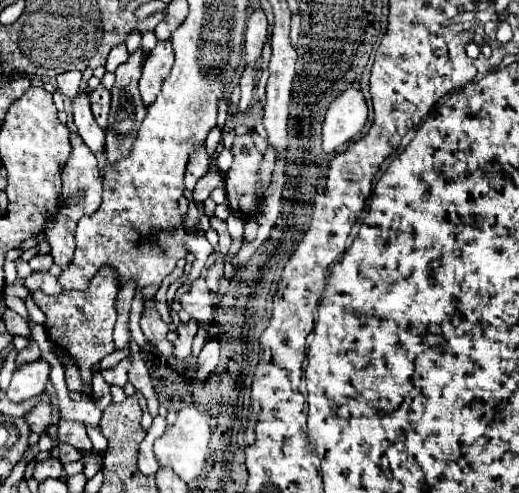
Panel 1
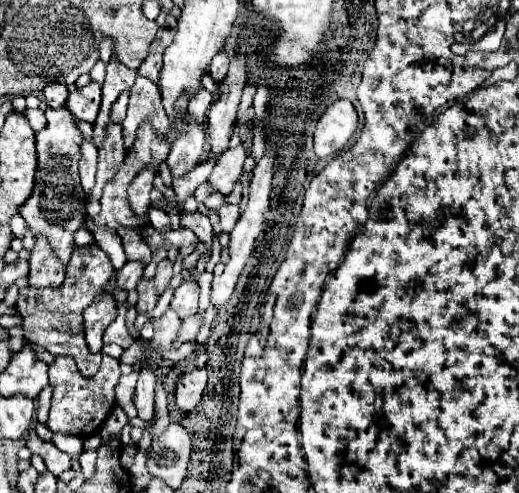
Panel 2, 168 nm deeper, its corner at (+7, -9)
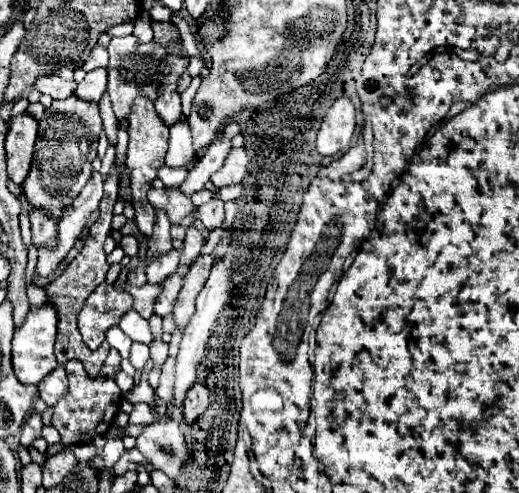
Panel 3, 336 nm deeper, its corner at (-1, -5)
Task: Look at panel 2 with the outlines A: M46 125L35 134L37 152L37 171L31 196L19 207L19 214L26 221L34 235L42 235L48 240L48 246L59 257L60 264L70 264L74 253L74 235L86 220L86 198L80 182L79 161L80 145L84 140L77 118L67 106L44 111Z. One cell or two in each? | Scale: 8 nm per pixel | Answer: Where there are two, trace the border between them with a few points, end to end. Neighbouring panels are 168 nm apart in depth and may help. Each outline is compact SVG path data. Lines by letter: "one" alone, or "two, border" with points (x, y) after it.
A: one

